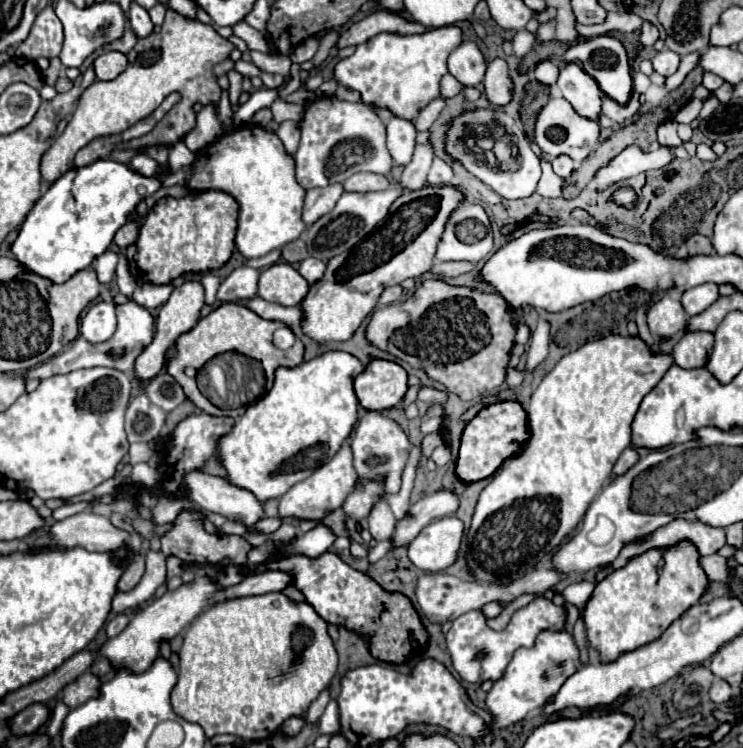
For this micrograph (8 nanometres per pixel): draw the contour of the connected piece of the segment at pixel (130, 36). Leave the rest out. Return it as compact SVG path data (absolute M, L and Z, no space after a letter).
M127 29L127 37L123 37L123 41L115 41L115 45L107 45L107 49L111 47L111 49L115 49L115 51L119 51L119 53L129 53L131 49L133 49L133 45L137 43L137 37L135 37L135 33L131 31L131 29Z

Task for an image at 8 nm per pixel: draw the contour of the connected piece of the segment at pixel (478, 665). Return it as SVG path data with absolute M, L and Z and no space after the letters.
M543 595L535 597L527 607L517 609L503 631L493 631L491 627L487 627L481 611L471 611L453 621L451 629L447 631L447 651L453 659L455 671L461 675L463 681L467 683L483 683L487 679L497 681L505 675L505 669L519 647L533 647L537 635L545 629L563 631L565 621L567 612L564 607L555 605L551 599L545 599Z

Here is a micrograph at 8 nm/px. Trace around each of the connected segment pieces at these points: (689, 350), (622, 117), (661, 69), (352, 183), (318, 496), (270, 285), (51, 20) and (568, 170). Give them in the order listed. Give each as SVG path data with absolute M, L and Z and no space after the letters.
M689 331L673 347L673 361L683 369L705 367L711 347L713 347L713 333Z
M603 97L603 105L601 105L601 111L615 123L619 125L631 125L635 121L635 117L639 115L639 109L641 109L641 103L637 101L637 97L633 97L627 105L619 105L617 101L613 101L611 97Z
M665 49L665 51L661 51L661 53L655 55L653 67L655 67L655 71L657 71L659 75L669 77L669 75L673 75L673 73L679 69L679 61L681 61L681 57L679 57L675 51Z
M355 173L343 183L345 191L381 191L387 187L389 181L377 173Z
M343 443L341 449L337 451L337 455L329 463L315 469L315 473L311 473L311 477L307 477L305 481L299 481L297 485L293 485L279 499L279 515L281 517L319 521L319 519L327 517L329 513L333 513L335 509L339 509L343 505L343 501L345 501L347 493L353 489L355 481L357 481L357 471L353 467L353 453L351 453L349 443Z
M275 263L261 271L259 297L283 307L295 307L307 295L309 283L303 281L299 271L287 263Z
M47 5L35 19L29 37L17 47L15 55L29 61L35 61L39 57L53 59L59 57L61 45L63 45L63 25L55 15L53 5Z
M557 157L551 163L553 163L553 171L563 179L567 179L573 173L573 161L569 157Z

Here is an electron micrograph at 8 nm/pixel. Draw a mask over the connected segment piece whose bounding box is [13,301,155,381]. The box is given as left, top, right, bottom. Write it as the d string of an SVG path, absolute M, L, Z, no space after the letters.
M125 303L125 305L117 305L117 329L113 333L113 337L109 341L103 341L103 343L97 343L91 345L87 343L83 337L77 337L71 345L71 349L63 351L61 355L49 359L47 363L41 363L39 367L27 371L27 373L21 373L21 375L13 375L13 377L21 377L21 379L49 379L53 375L65 375L65 373L71 373L75 369L83 369L83 367L113 367L113 369L119 369L123 373L133 373L133 363L135 363L135 357L151 343L151 337L155 333L155 321L151 317L151 313L137 305L137 303Z

